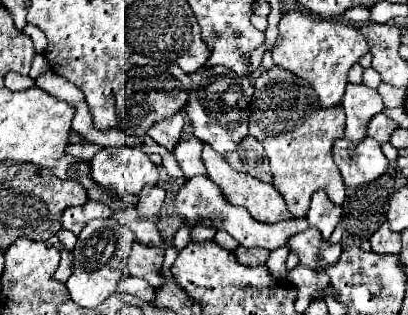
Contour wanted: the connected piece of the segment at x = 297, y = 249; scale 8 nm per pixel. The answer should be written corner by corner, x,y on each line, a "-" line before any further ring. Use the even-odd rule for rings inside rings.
307,229
291,235
287,239
287,247
299,257
301,265
311,269
323,269
329,263
335,263
343,251
341,245
323,243
321,233
317,229

